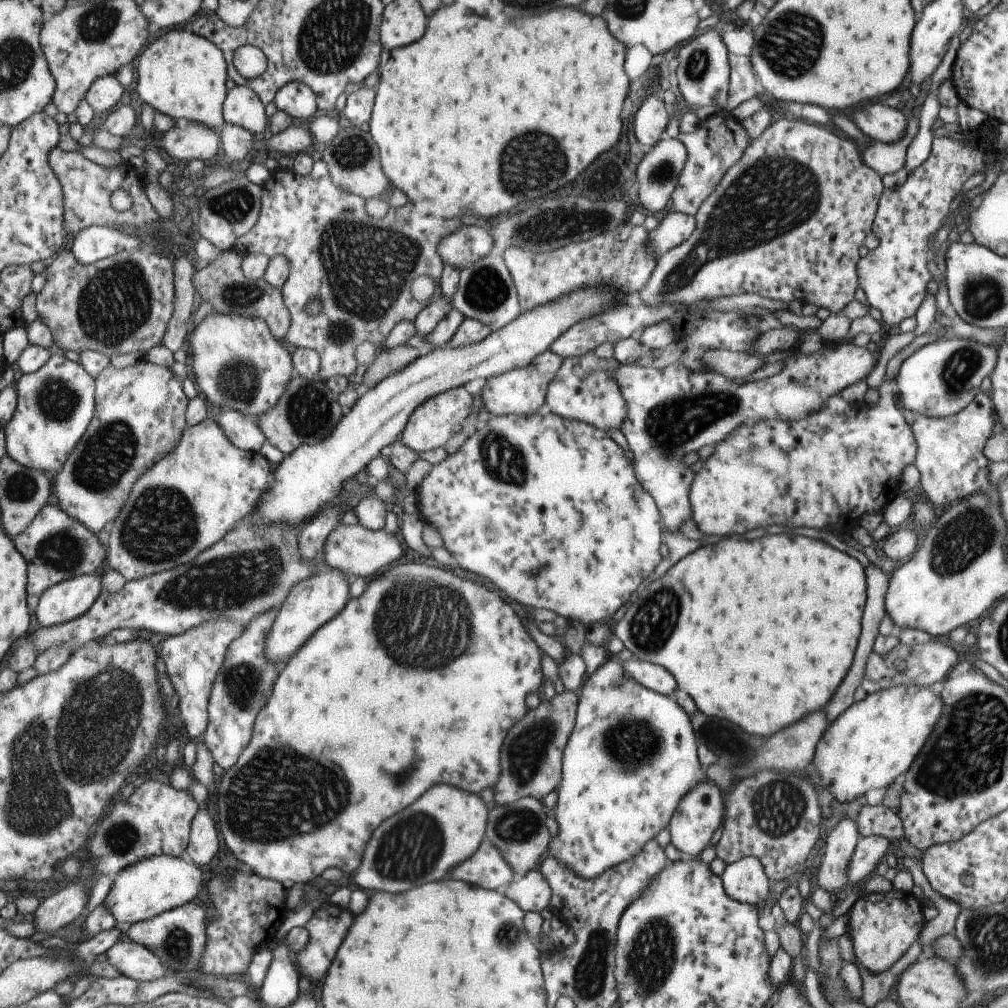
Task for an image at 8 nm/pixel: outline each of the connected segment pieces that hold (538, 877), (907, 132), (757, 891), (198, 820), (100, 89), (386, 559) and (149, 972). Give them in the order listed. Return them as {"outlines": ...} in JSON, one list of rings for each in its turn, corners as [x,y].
{"outlines":[[[[539,869],[530,870],[525,876],[514,876],[503,888],[503,894],[525,912],[543,913],[551,898],[551,889]]],[[[918,118],[907,119],[903,136],[890,143],[871,144],[861,158],[863,164],[880,177],[897,172],[904,165],[906,149],[918,130]]],[[[752,856],[727,863],[719,877],[725,894],[742,903],[759,904],[767,899],[770,892],[763,867]]],[[[204,809],[196,814],[191,822],[191,832],[188,834],[187,854],[193,862],[201,866],[209,863],[209,860],[217,854],[219,840],[215,832],[213,821]]],[[[107,75],[93,83],[86,99],[97,114],[103,114],[115,108],[121,98],[123,98],[123,82],[116,75]]],[[[339,523],[332,528],[329,535],[325,537],[322,550],[324,567],[352,572],[358,576],[373,576],[385,570],[391,562],[395,562],[401,555],[405,545],[398,534],[385,533],[383,530],[372,531],[367,527],[355,523],[354,525],[343,525]]],[[[133,940],[130,942],[119,941],[105,954],[107,960],[120,973],[138,981],[175,977],[173,970],[169,970],[150,950]]]]}

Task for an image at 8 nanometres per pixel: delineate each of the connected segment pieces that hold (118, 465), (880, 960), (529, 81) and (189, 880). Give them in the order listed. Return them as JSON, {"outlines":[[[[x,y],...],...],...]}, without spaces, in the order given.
{"outlines":[[[[143,358],[123,369],[109,365],[96,378],[97,418],[93,418],[93,426],[89,425],[85,442],[77,446],[73,458],[68,458],[64,468],[56,476],[54,490],[59,506],[95,534],[99,534],[109,522],[115,522],[141,474],[179,444],[187,428],[184,421],[186,408],[187,398],[181,392],[181,384],[167,368],[147,362]]],[[[891,889],[884,893],[857,897],[848,910],[846,933],[849,935],[855,958],[869,972],[878,973],[891,966],[915,942],[923,926],[923,906],[911,892]]],[[[460,3],[441,4],[435,12],[426,17],[427,28],[419,42],[409,46],[401,46],[389,51],[387,60],[378,66],[379,82],[374,86],[374,101],[368,133],[377,145],[380,165],[389,179],[390,184],[402,190],[416,209],[423,212],[423,216],[431,218],[450,219],[459,216],[473,215],[479,224],[484,224],[493,217],[504,215],[511,208],[515,208],[523,200],[533,200],[537,196],[549,194],[555,188],[571,182],[577,178],[601,152],[609,150],[621,132],[621,104],[627,92],[627,74],[623,72],[623,54],[625,46],[617,42],[607,32],[606,22],[599,16],[589,16],[575,8],[553,8],[541,14],[533,14],[529,18],[519,18],[519,24],[505,22],[495,28],[489,20],[479,20],[469,16]]],[[[157,855],[145,857],[141,862],[127,867],[116,878],[103,903],[117,923],[130,926],[189,903],[201,888],[203,874],[195,864],[180,857]]]]}

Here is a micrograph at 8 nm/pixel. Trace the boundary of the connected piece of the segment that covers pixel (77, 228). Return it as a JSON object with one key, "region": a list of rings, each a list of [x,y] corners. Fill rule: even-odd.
{"region":[[[61,148],[51,149],[48,156],[55,176],[60,180],[64,192],[64,227],[66,234],[76,236],[82,230],[92,226],[117,227],[123,231],[137,232],[143,226],[156,221],[157,212],[145,197],[145,187],[141,183],[143,174],[137,172],[135,166],[122,162],[113,168],[103,168],[80,153],[68,153]],[[117,190],[125,190],[132,198],[132,206],[126,211],[113,208],[111,196]]]}

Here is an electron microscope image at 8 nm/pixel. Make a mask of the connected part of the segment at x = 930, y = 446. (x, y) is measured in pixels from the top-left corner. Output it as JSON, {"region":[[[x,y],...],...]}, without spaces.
{"region":[[[978,391],[964,410],[950,417],[933,419],[918,415],[910,429],[916,442],[916,455],[912,464],[919,472],[917,490],[927,494],[933,506],[943,506],[971,492],[989,488],[985,478],[985,464],[988,460],[983,457],[981,450],[985,440],[996,430],[992,402],[987,392]]]}

